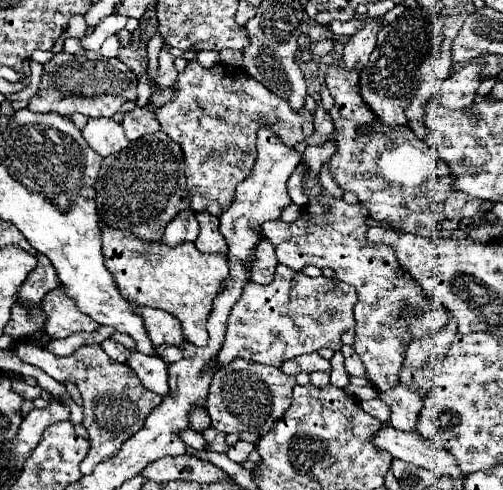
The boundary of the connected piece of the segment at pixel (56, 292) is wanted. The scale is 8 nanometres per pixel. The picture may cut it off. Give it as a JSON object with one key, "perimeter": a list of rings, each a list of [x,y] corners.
{"perimeter":[[[62,286],[46,292],[42,300],[42,310],[46,314],[44,330],[50,338],[68,338],[70,334],[80,330],[94,332],[100,326],[96,320],[74,308],[72,300],[66,296],[66,290]]]}

